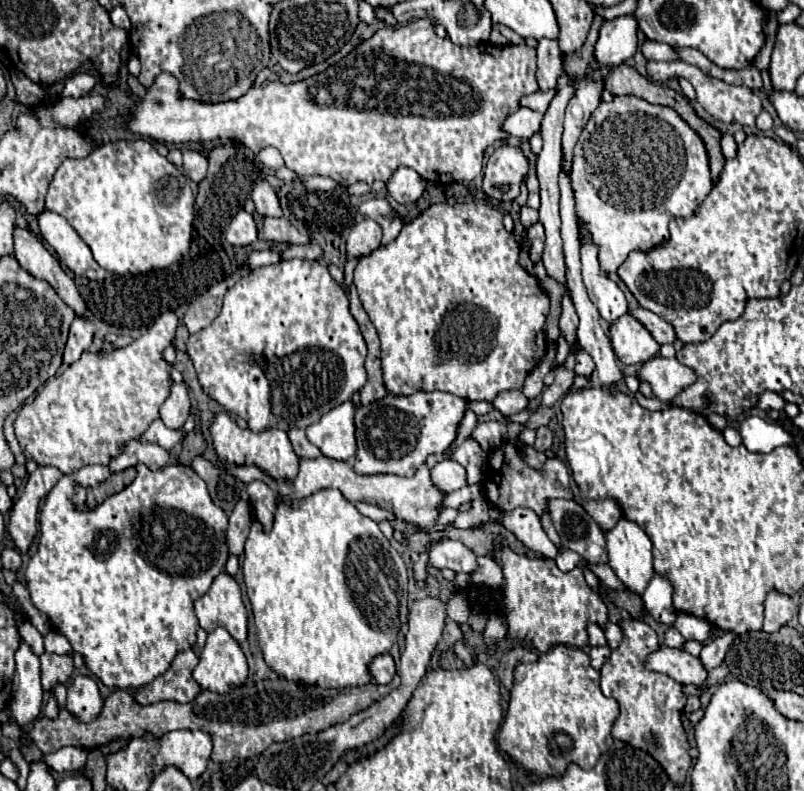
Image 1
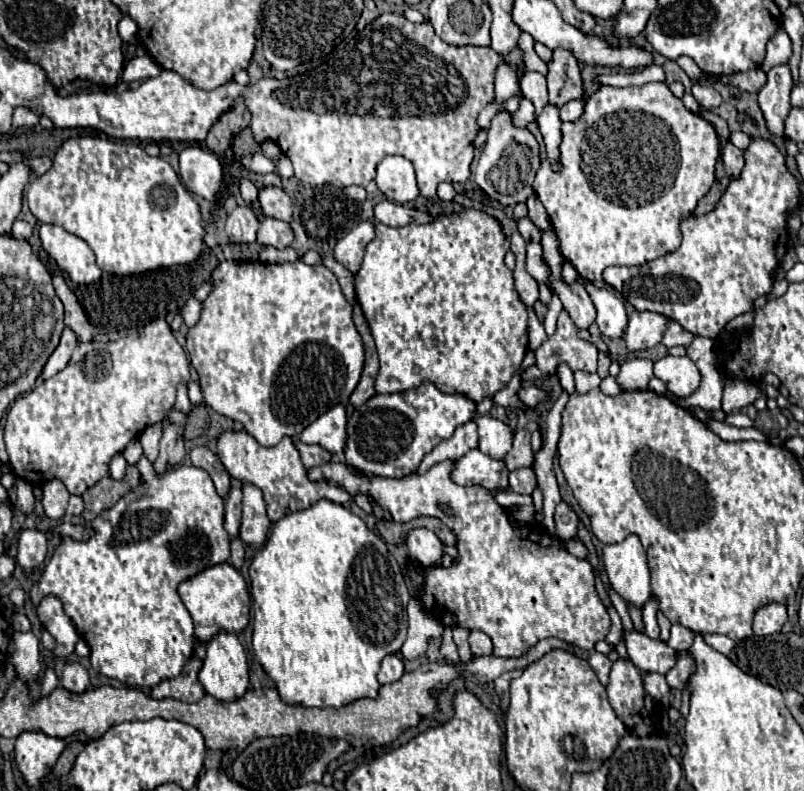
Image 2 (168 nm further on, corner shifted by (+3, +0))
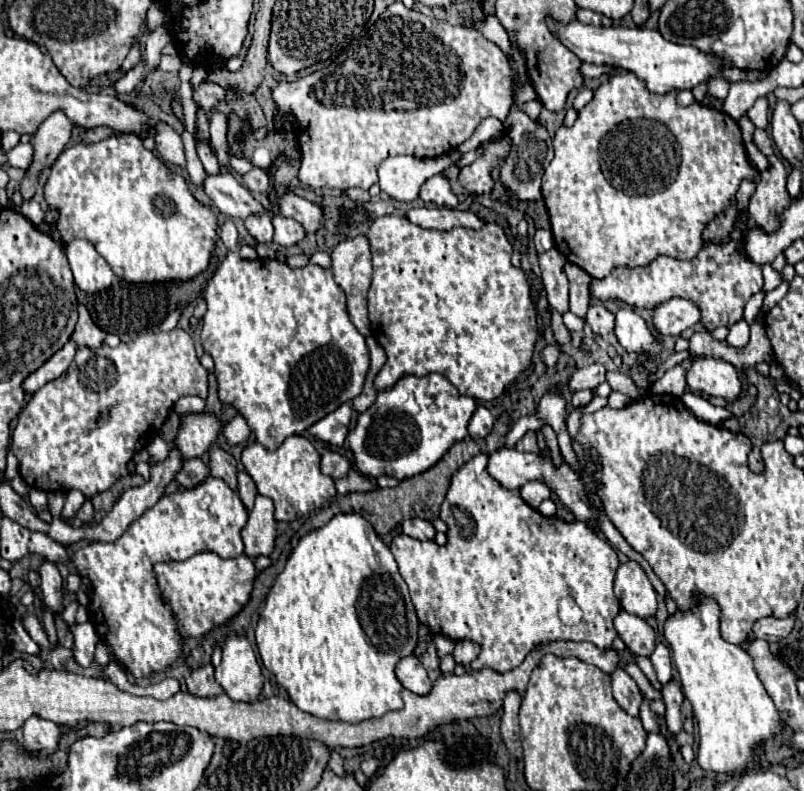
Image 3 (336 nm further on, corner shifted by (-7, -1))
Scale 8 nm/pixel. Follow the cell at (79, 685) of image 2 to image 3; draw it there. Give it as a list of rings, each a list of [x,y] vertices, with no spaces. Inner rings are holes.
[[[87,621],[83,625],[73,627],[73,635],[75,635],[75,663],[81,667],[89,667],[93,663],[93,653],[95,653],[95,645],[99,643],[97,631],[93,629],[93,625]]]

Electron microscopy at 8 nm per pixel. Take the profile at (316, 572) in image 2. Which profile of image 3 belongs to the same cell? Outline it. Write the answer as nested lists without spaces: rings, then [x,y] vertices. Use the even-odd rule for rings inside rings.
[[[339,513],[335,515],[327,525],[313,529],[311,533],[303,535],[299,539],[299,543],[295,545],[295,549],[291,551],[291,555],[287,557],[287,563],[283,567],[283,571],[275,577],[271,591],[267,595],[265,601],[265,609],[261,611],[255,635],[257,635],[257,647],[259,647],[259,655],[261,661],[265,665],[267,671],[271,671],[277,679],[277,683],[281,687],[285,687],[285,691],[289,693],[289,699],[305,713],[311,713],[315,717],[321,719],[341,719],[347,723],[361,723],[373,717],[381,717],[387,711],[397,711],[401,709],[403,701],[401,701],[401,683],[395,679],[395,665],[401,657],[407,657],[413,653],[413,645],[417,643],[417,613],[415,613],[415,605],[411,601],[411,595],[407,591],[407,585],[403,581],[403,577],[399,575],[395,557],[391,553],[391,549],[377,537],[375,529],[357,513]]]

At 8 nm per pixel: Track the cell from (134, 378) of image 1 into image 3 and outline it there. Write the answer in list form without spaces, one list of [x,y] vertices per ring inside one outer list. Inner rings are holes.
[[[179,327],[167,333],[159,331],[139,335],[135,341],[119,343],[115,349],[105,343],[97,349],[79,347],[73,365],[65,373],[65,379],[61,375],[59,379],[45,383],[31,395],[29,403],[19,413],[11,439],[11,451],[19,459],[21,477],[29,487],[37,487],[41,491],[63,493],[79,489],[85,497],[93,499],[97,493],[103,493],[117,479],[127,475],[127,463],[131,457],[159,435],[159,429],[171,415],[175,401],[183,395],[199,395],[205,399],[207,371],[201,367],[195,355],[193,339]]]

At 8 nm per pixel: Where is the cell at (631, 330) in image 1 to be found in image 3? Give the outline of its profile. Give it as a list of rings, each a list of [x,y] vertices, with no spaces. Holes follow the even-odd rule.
[[[679,297],[659,305],[653,315],[653,325],[661,335],[683,335],[695,323],[699,323],[697,307],[689,305],[689,301],[681,301]]]

